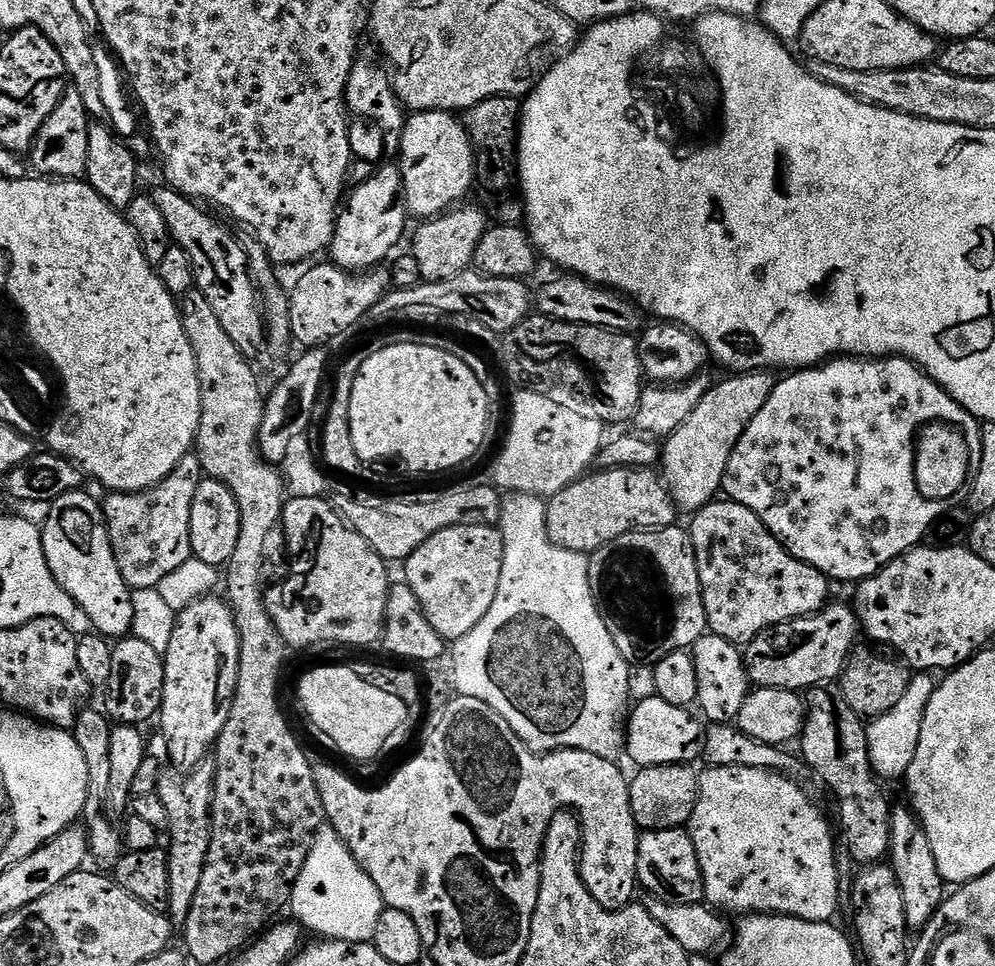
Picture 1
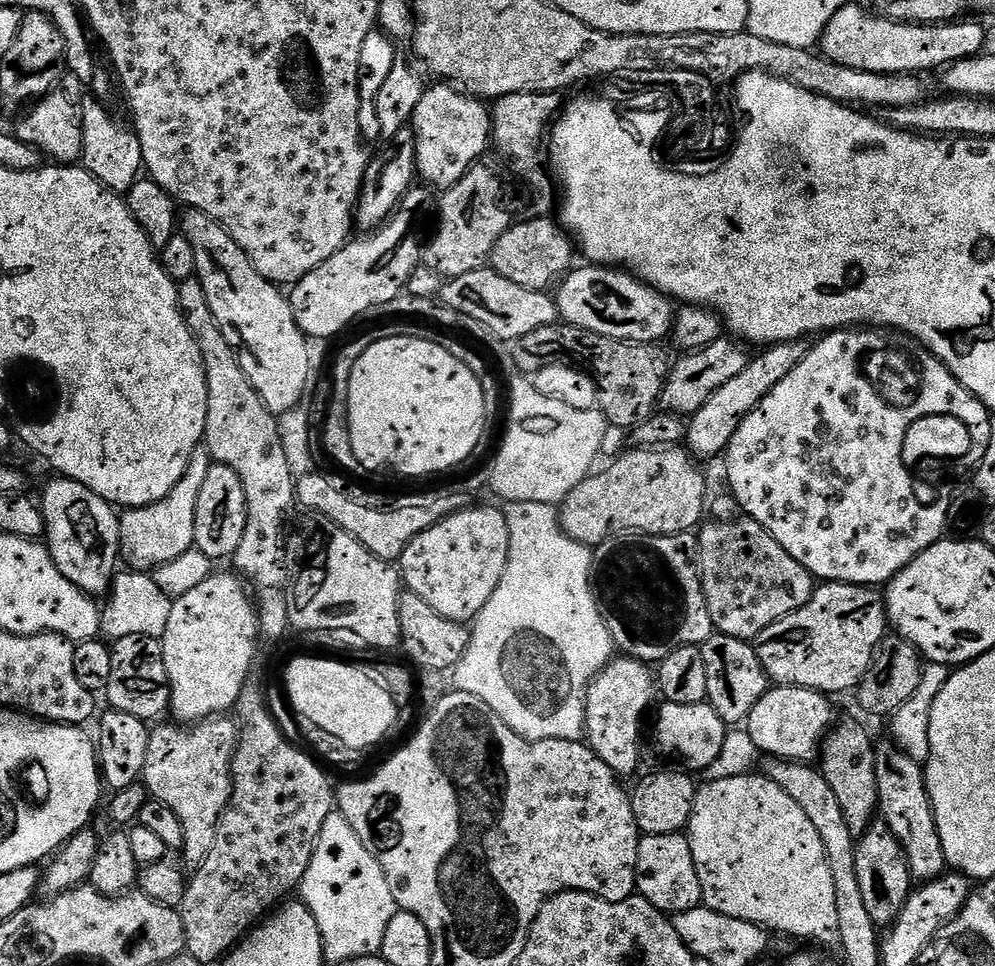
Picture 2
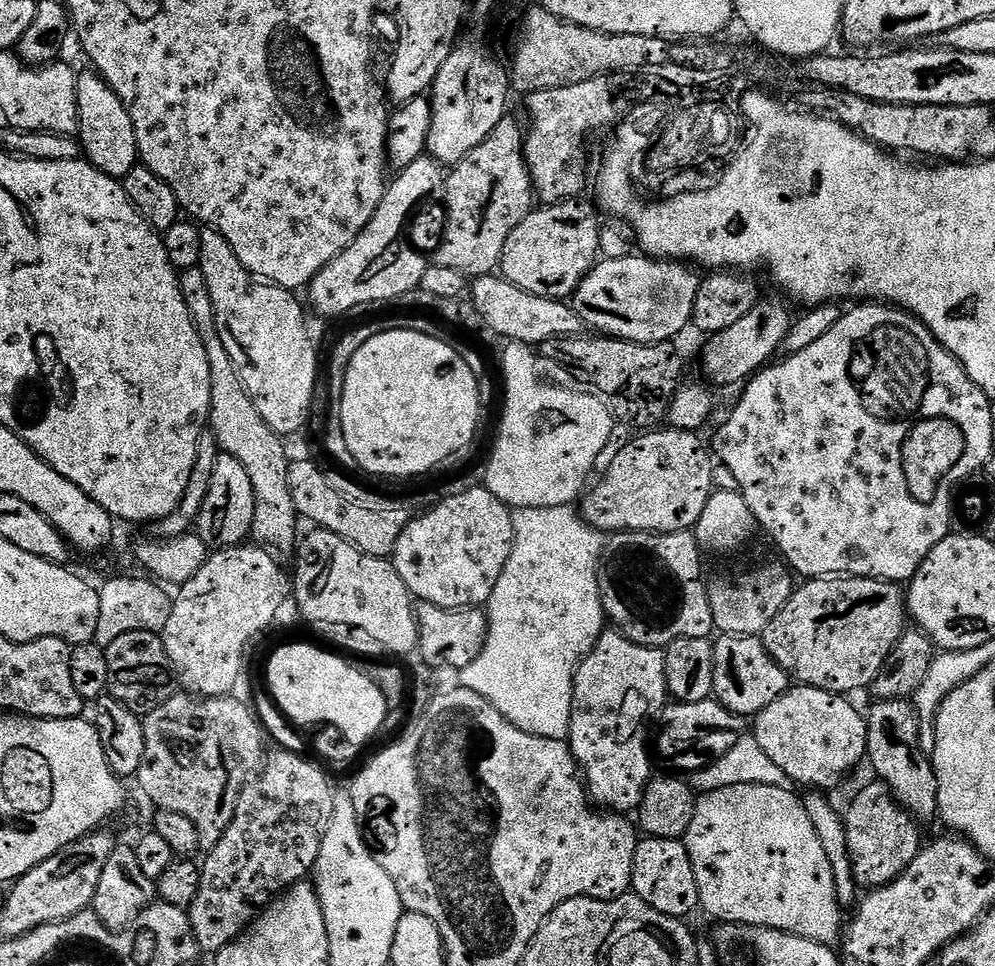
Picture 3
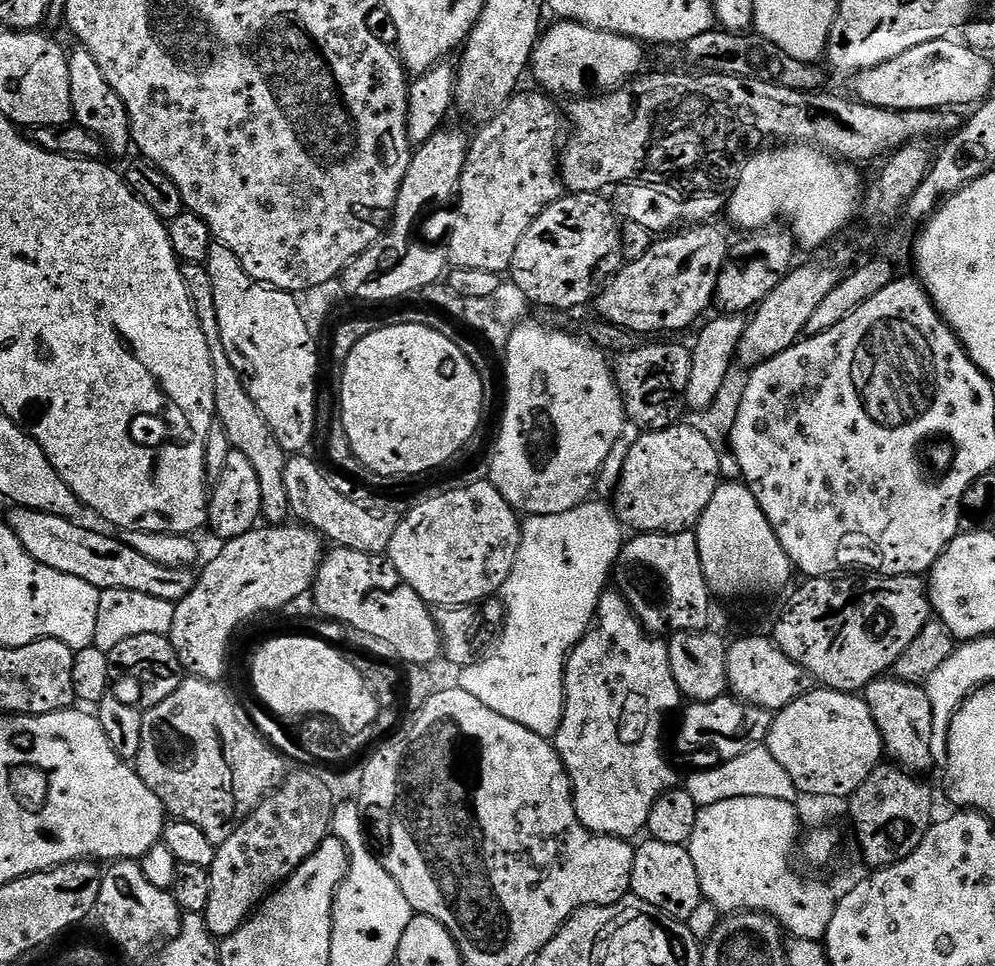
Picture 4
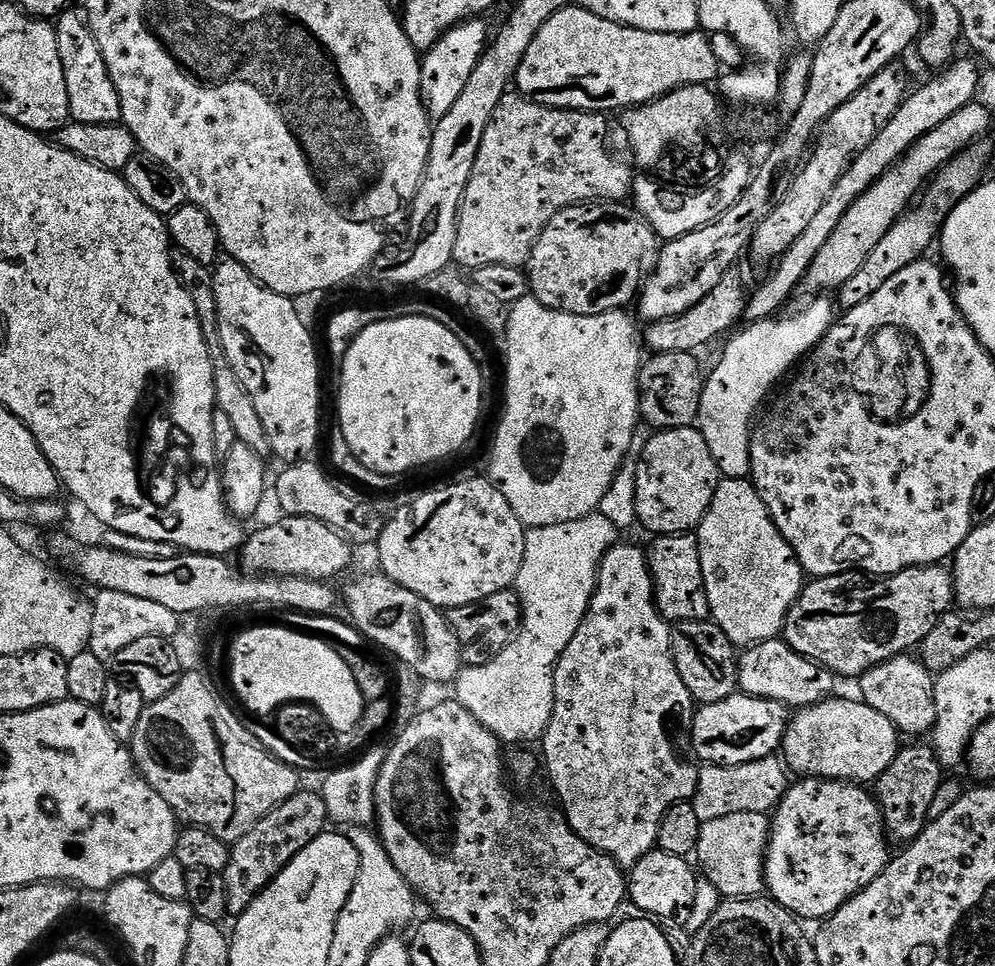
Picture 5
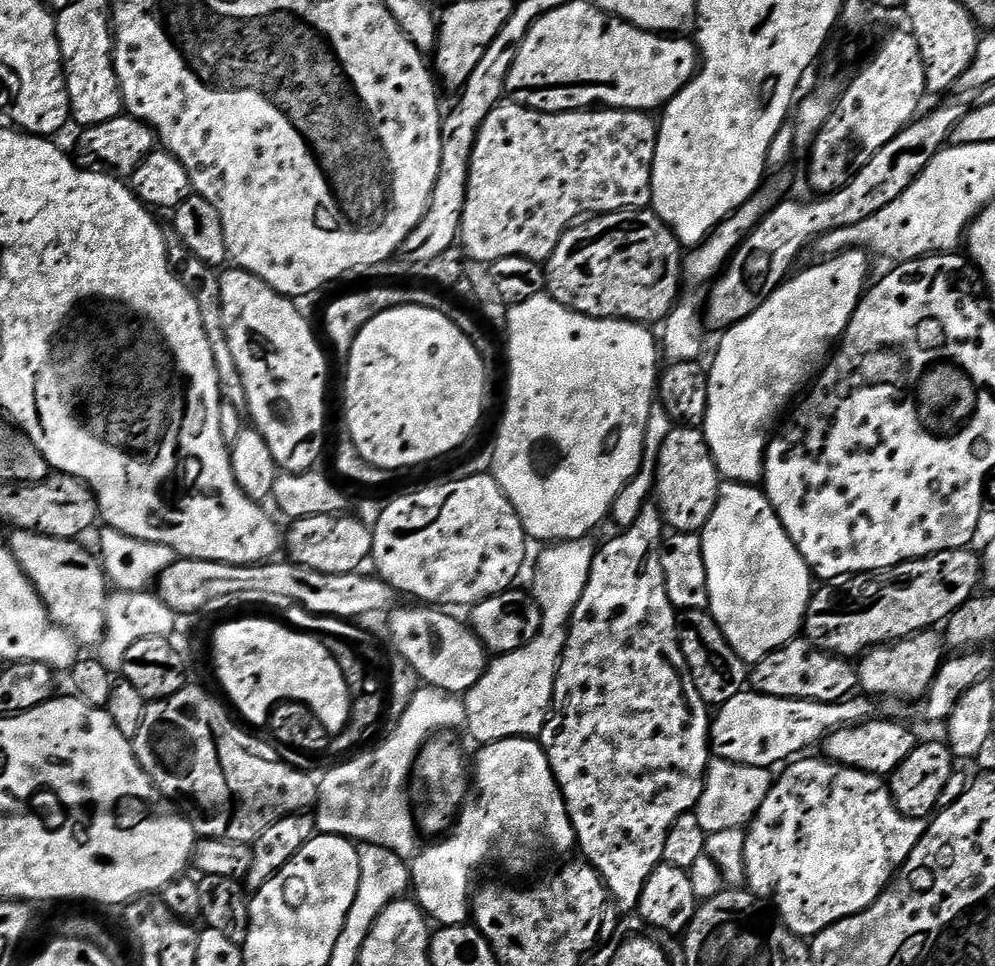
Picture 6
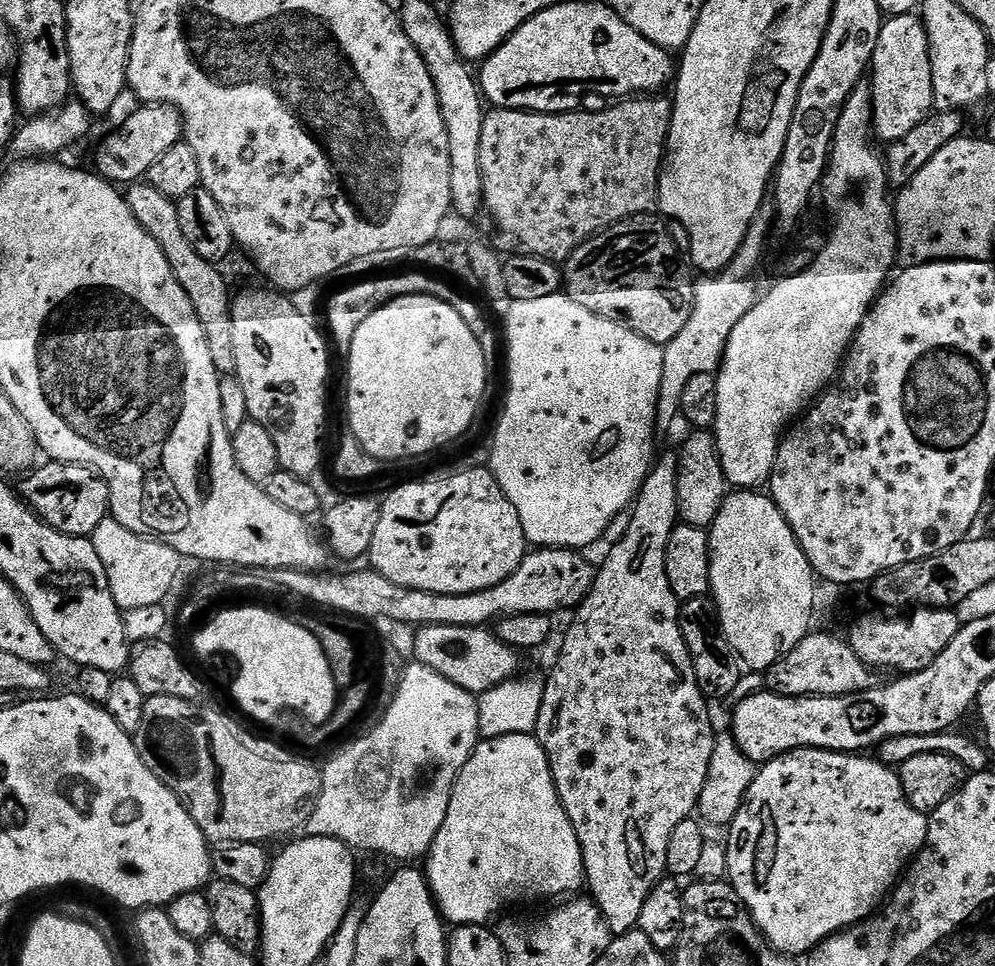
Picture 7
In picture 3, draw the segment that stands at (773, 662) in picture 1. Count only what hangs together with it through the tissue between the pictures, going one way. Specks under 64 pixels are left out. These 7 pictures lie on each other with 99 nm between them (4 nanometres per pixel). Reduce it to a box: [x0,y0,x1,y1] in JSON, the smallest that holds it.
[762,575,906,694]

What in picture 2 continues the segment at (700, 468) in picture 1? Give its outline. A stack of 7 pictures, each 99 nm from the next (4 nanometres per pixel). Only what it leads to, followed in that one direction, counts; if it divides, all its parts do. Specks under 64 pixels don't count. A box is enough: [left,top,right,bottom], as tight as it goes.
[687,339,809,458]

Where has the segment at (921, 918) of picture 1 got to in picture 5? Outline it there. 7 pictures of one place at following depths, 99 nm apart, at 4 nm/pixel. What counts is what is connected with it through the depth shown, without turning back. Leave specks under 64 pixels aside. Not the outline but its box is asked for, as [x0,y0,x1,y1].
[859,655,936,738]

